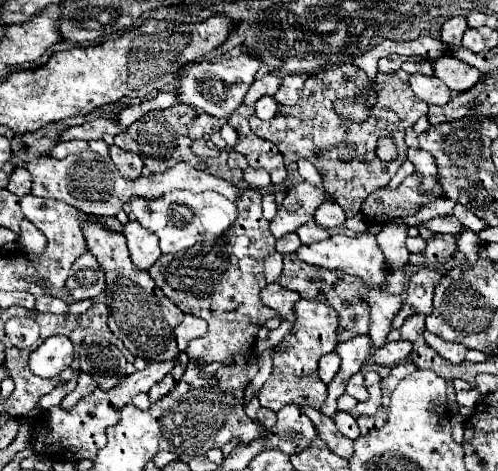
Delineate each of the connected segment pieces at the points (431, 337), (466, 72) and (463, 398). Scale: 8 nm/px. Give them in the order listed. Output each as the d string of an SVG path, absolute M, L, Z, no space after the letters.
M424 331L424 339L426 339L426 343L432 347L432 349L436 349L444 359L448 359L450 363L460 363L460 361L464 361L466 359L466 347L464 345L460 345L460 343L454 343L454 341L444 341L444 339L440 339L438 335L434 335L434 333L430 333L430 331Z
M448 55L434 61L434 75L438 79L442 79L456 93L468 91L482 77L482 73L478 69L470 67L468 63L460 61L456 57L448 57Z
M470 389L470 391L460 391L456 393L456 399L458 399L458 405L464 405L464 407L474 407L478 401L480 401L480 391L478 389Z

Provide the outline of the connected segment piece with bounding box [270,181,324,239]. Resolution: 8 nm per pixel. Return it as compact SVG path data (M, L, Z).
M312 183L296 185L284 199L276 217L270 223L270 231L276 239L294 233L300 225L310 221L316 209L324 203L324 191Z

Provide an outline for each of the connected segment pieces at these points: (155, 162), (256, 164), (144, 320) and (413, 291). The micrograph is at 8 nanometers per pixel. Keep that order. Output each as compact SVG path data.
M172 105L168 109L150 111L142 115L138 121L134 121L124 133L118 133L114 137L114 143L118 147L124 147L126 151L138 153L144 165L152 173L164 173L166 169L174 167L178 161L186 161L186 163L192 163L194 167L200 167L200 159L190 153L192 139L188 137L188 129L186 129L188 123L194 121L194 117L196 117L196 109L188 105Z
M240 105L240 109L234 113L234 117L228 119L228 123L238 131L238 143L234 145L234 151L242 153L250 167L254 169L266 169L272 177L272 185L282 185L286 181L286 167L284 157L266 139L260 139L254 135L248 127L248 117L254 114L254 107Z
M84 225L84 237L88 249L96 255L98 263L106 273L106 305L108 305L108 327L126 345L134 357L146 361L174 361L178 347L174 339L174 327L180 325L184 313L156 289L148 271L136 269L130 261L126 237L120 233L108 233L100 225Z
M420 267L414 275L408 277L406 283L406 299L404 299L404 307L402 311L396 315L394 319L394 329L400 329L402 323L410 317L410 315L430 315L432 313L432 297L434 297L434 287L436 281L440 281L442 273L436 269L428 269L428 267Z

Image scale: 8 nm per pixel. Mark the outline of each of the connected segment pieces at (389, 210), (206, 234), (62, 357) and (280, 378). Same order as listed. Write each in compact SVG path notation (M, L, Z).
M412 173L410 177L406 177L406 179L412 179L412 187L410 187L410 181L406 183L402 183L402 185L398 185L396 189L388 189L388 187L384 187L384 189L378 189L373 192L368 199L363 203L361 207L361 213L370 221L372 224L376 223L386 223L390 222L390 219L395 219L396 217L404 217L404 215L414 215L414 213L418 213L420 211L420 207L422 205L426 205L426 203L430 203L432 199L436 199L436 197L442 197L442 185L440 183L436 183L436 187L430 191L430 193L422 193L420 191L420 183L422 183L422 175L420 173Z
M170 191L154 201L132 199L130 205L136 221L150 233L158 235L162 253L178 253L196 243L218 239L236 221L236 205L212 191L204 191L198 195L188 191Z
M48 337L30 353L30 371L42 379L52 379L72 363L72 341L68 337Z
M300 299L294 305L294 315L294 327L274 347L272 375L258 393L260 405L270 407L272 411L280 411L288 403L310 405L314 409L320 409L320 405L326 401L326 383L320 381L316 369L318 359L336 349L336 313L332 313L328 305L320 305L318 301Z

